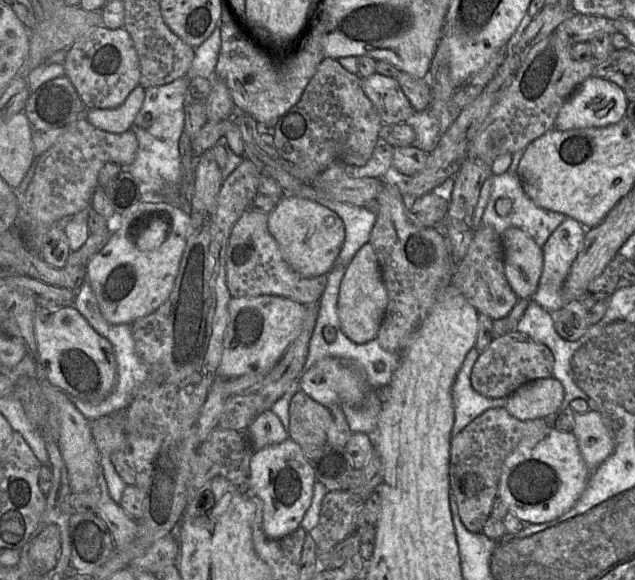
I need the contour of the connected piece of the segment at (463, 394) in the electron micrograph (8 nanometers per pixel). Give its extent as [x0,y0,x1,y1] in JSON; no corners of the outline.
[452,346,507,438]

